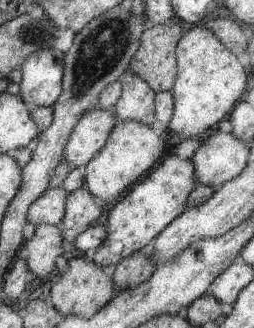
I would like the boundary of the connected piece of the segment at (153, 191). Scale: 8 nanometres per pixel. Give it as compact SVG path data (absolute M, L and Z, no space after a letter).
M172 154L162 163L158 163L158 167L154 167L141 183L134 183L134 187L130 187L130 191L119 198L110 210L106 227L109 235L106 235L105 243L96 249L93 261L101 267L114 268L122 259L129 258L136 251L149 246L174 219L185 214L188 210L186 199L196 185L196 169L191 159L181 159L180 156Z

